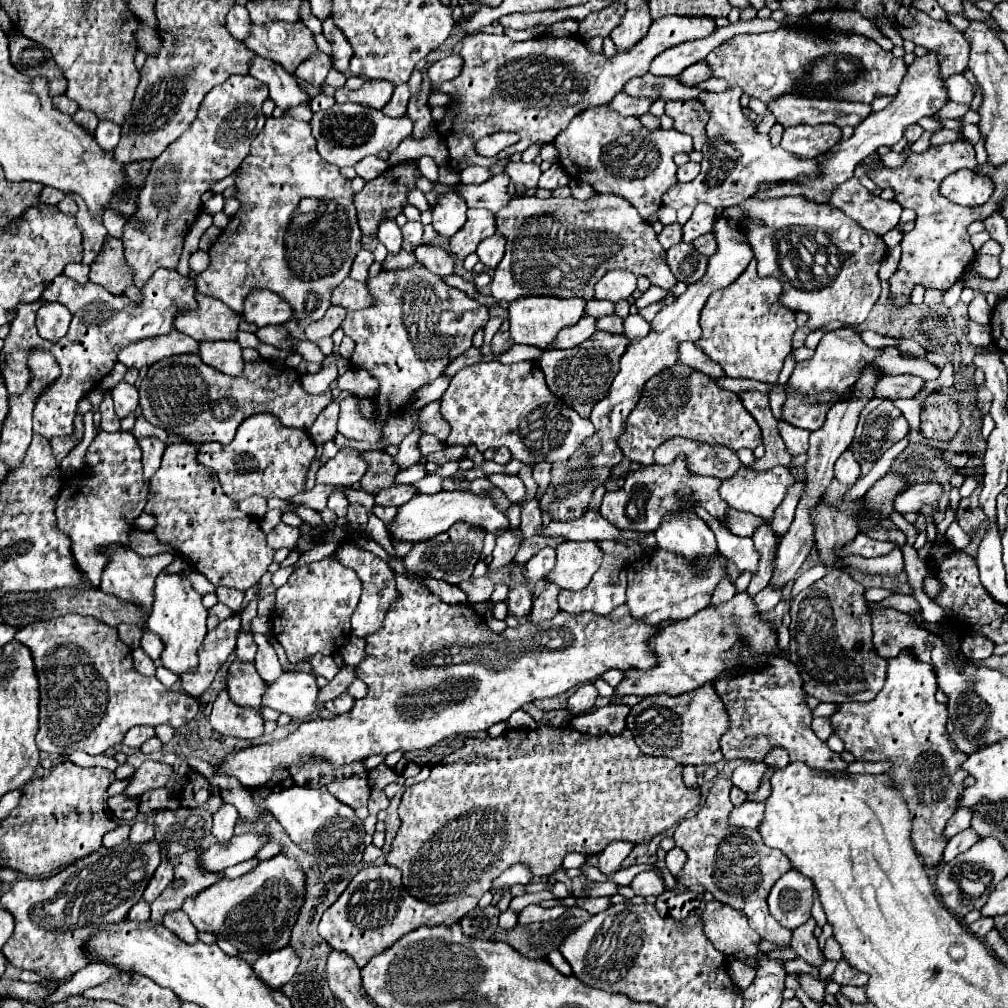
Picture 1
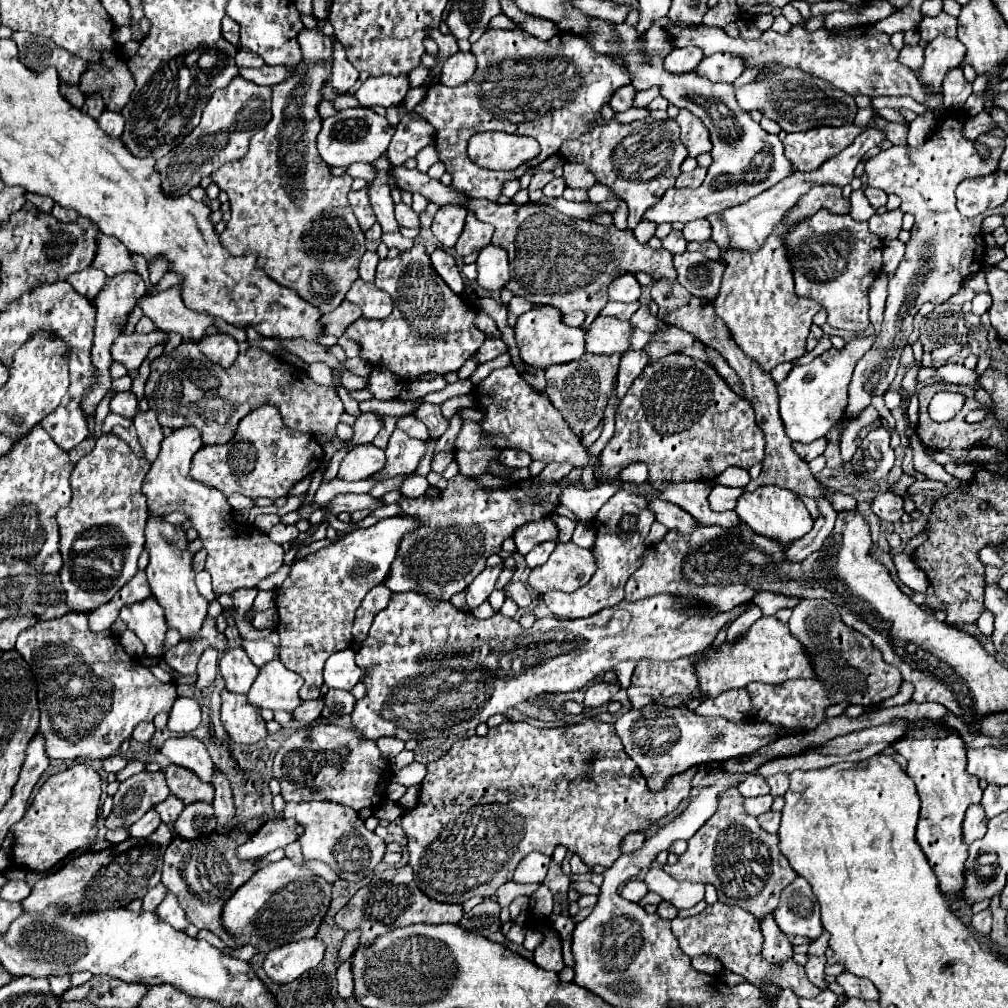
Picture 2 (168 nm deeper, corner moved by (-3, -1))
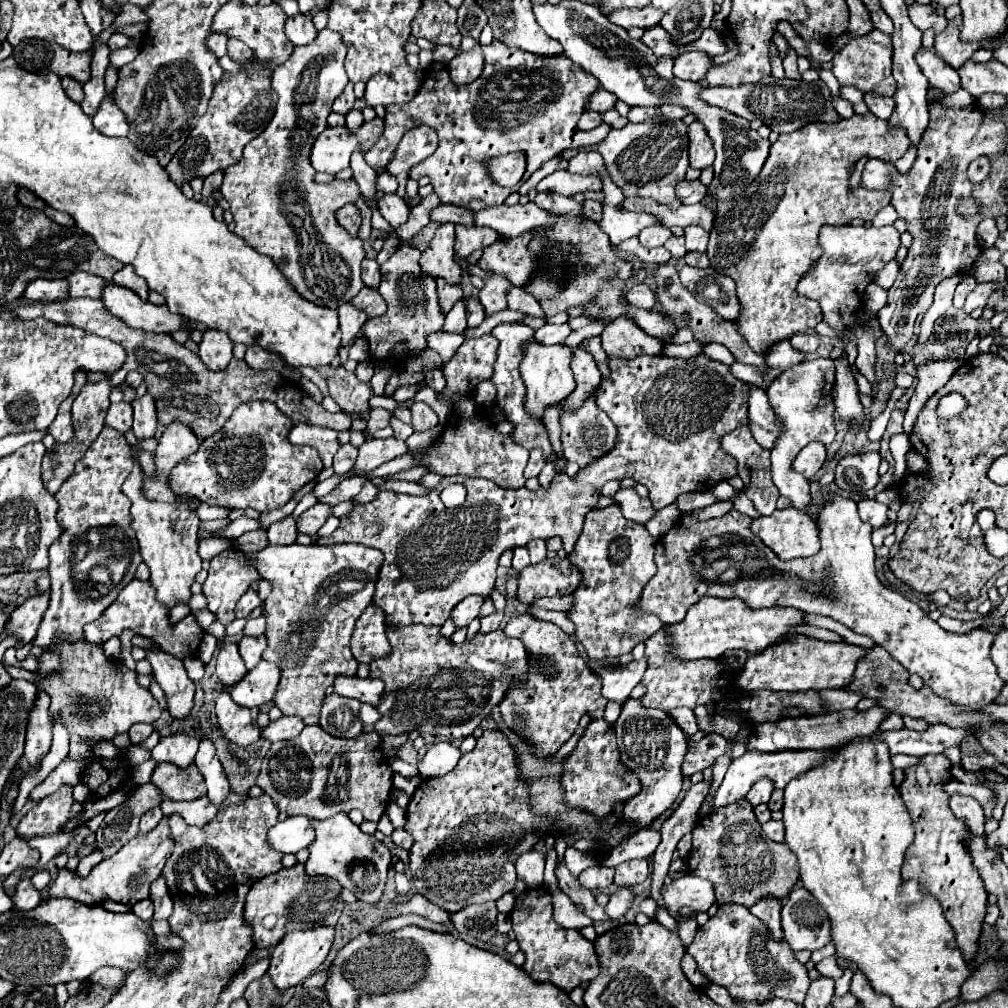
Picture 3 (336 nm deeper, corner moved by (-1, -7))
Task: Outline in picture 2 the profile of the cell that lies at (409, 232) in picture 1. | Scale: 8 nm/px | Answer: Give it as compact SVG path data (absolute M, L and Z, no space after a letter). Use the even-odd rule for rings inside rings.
M399 202L395 204L395 218L399 222L399 226L405 226L405 228L419 228L419 216L413 212L411 206Z

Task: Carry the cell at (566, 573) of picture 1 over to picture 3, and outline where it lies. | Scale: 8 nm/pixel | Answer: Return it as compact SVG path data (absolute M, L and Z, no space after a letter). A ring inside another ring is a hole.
M545 558L541 564L529 564L519 574L517 598L531 604L541 596L569 596L581 586L581 582L581 570L577 570L567 558Z

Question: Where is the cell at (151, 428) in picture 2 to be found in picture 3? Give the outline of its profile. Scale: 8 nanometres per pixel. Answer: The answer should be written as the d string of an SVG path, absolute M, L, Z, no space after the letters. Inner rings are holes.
M145 394L139 400L133 400L133 432L137 440L147 440L155 436L157 430L157 416L155 416L155 404L149 394Z

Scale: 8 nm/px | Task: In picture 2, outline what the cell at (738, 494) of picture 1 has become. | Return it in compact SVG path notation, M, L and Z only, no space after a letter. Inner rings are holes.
M763 486L755 492L743 492L741 498L737 500L735 512L757 534L779 540L781 544L791 544L791 542L803 538L813 528L813 518L807 512L805 504L799 500L799 496L795 492L783 490L779 486Z

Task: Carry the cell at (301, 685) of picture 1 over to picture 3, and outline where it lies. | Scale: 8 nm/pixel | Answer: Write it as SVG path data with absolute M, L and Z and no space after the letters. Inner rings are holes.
M261 662L257 668L249 670L243 680L239 680L231 690L231 698L237 704L243 704L245 708L271 704L275 698L275 692L279 688L281 680L281 668L271 662Z

